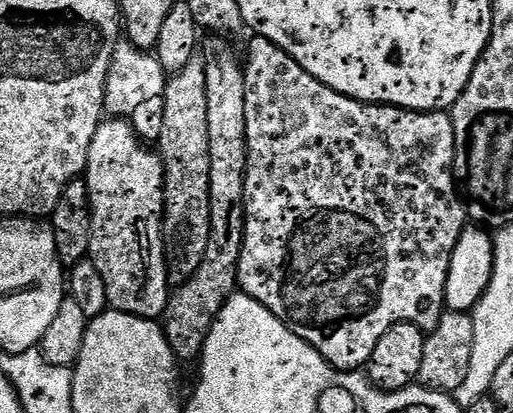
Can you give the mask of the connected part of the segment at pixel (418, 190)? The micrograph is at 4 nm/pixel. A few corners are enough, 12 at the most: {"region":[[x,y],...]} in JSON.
{"region":[[251,36],[241,292],[334,369],[430,333],[446,111]]}

